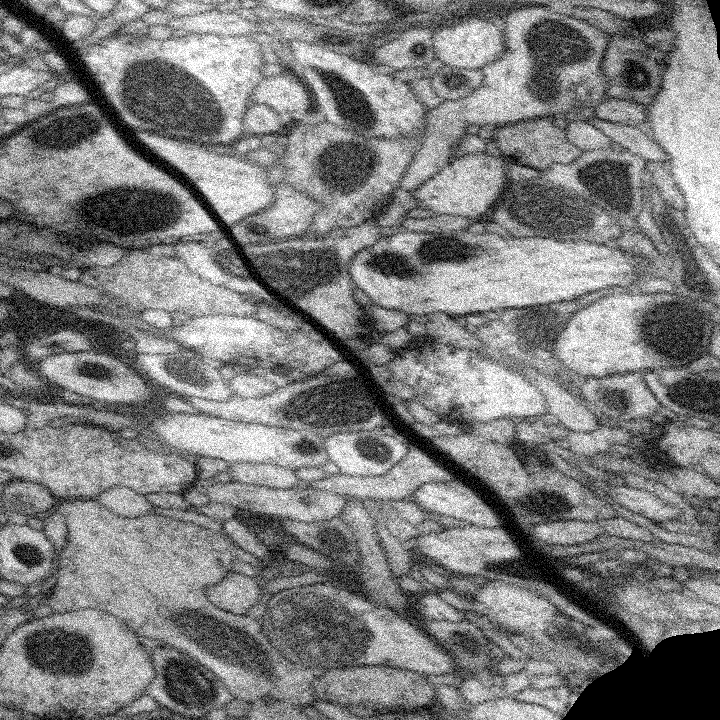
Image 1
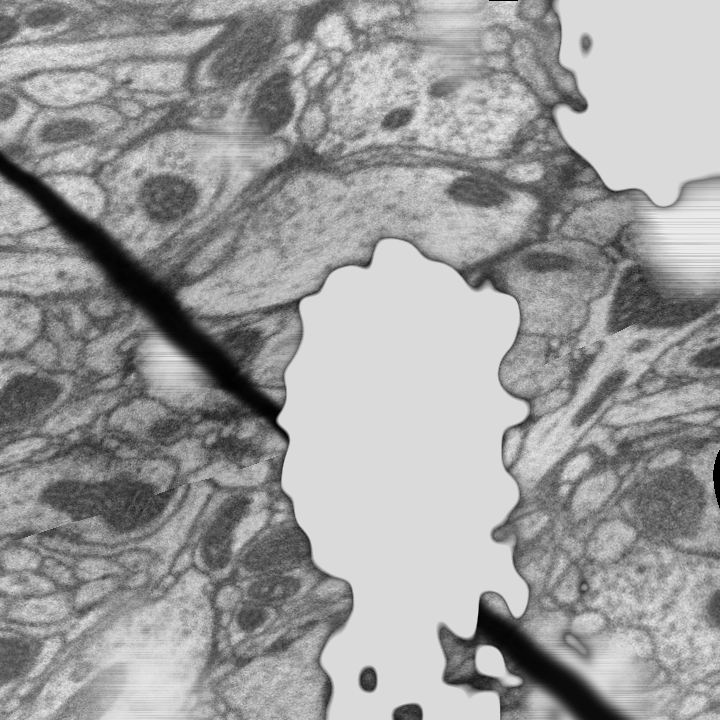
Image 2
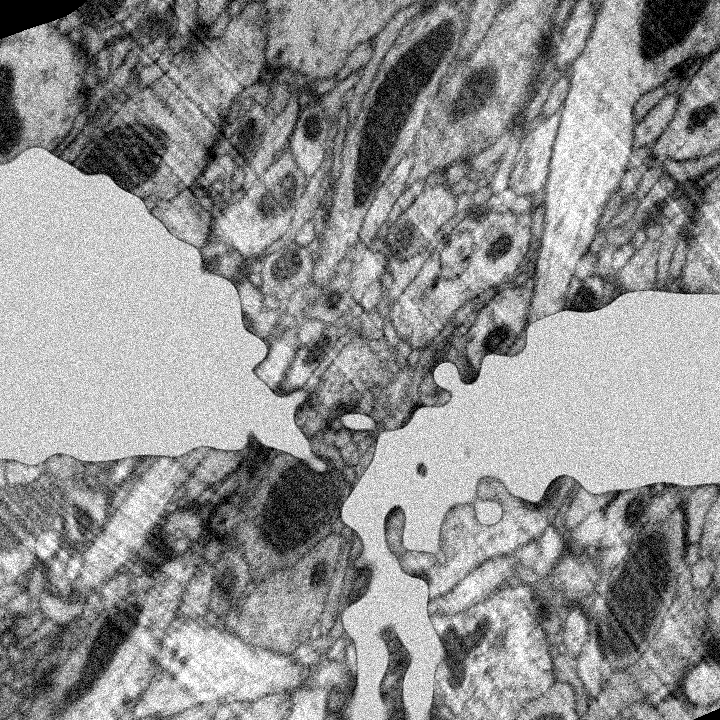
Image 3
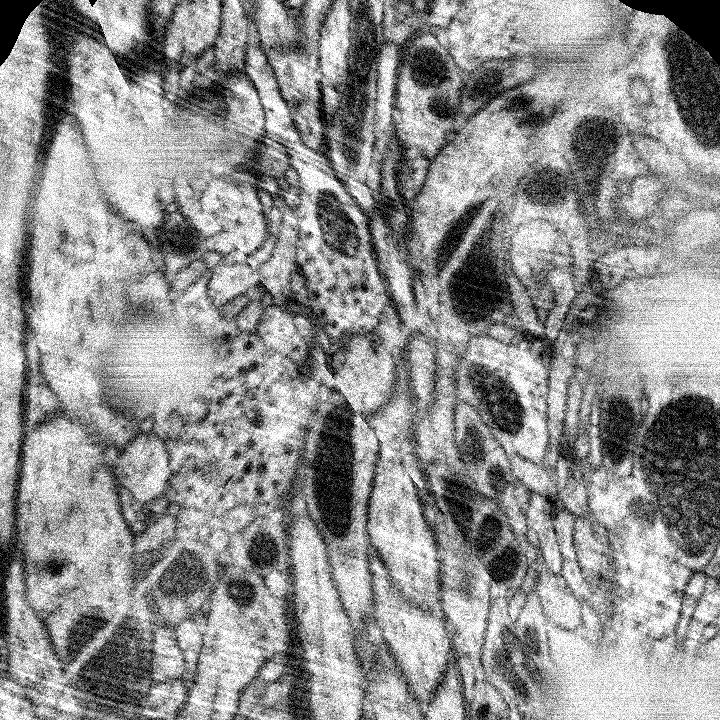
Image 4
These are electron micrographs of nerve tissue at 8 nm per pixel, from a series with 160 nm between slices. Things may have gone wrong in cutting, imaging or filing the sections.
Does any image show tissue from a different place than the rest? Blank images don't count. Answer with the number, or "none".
4

